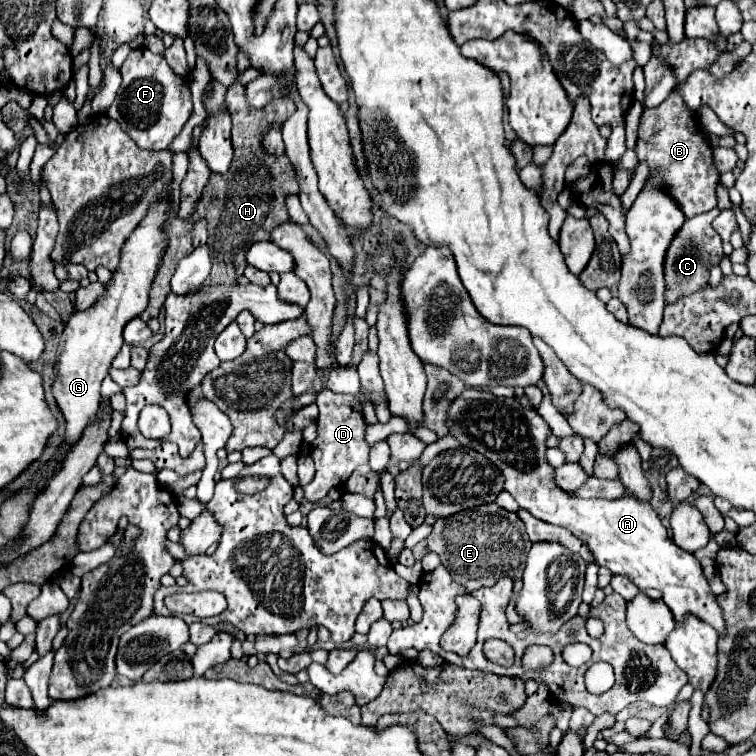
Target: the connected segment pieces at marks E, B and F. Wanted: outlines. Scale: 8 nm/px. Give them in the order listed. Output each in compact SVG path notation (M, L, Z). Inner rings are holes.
M484 504L472 510L462 510L450 518L436 520L428 544L430 550L440 556L440 562L450 570L454 580L458 580L458 584L462 584L468 592L480 586L490 586L506 574L510 578L520 576L526 552L532 546L518 514L498 508L498 504Z
M674 88L660 106L642 114L638 142L634 148L638 162L646 162L650 172L658 172L656 186L666 190L666 194L682 208L686 218L694 218L716 206L716 186L720 180L712 160L712 148L704 134L698 132L698 120L692 114L694 112Z
M136 48L120 66L122 86L106 116L116 120L120 128L144 150L166 150L174 136L192 114L192 98L188 80L176 76L164 56L152 54L148 48Z

